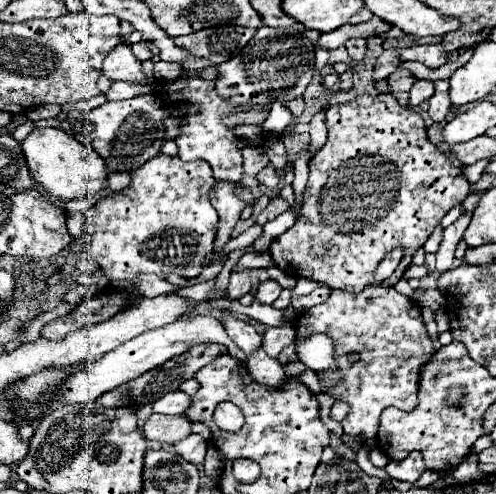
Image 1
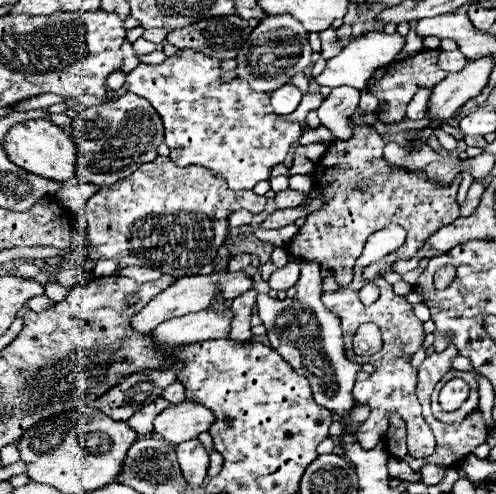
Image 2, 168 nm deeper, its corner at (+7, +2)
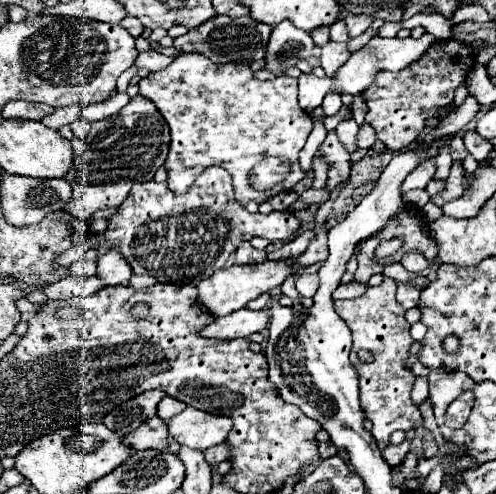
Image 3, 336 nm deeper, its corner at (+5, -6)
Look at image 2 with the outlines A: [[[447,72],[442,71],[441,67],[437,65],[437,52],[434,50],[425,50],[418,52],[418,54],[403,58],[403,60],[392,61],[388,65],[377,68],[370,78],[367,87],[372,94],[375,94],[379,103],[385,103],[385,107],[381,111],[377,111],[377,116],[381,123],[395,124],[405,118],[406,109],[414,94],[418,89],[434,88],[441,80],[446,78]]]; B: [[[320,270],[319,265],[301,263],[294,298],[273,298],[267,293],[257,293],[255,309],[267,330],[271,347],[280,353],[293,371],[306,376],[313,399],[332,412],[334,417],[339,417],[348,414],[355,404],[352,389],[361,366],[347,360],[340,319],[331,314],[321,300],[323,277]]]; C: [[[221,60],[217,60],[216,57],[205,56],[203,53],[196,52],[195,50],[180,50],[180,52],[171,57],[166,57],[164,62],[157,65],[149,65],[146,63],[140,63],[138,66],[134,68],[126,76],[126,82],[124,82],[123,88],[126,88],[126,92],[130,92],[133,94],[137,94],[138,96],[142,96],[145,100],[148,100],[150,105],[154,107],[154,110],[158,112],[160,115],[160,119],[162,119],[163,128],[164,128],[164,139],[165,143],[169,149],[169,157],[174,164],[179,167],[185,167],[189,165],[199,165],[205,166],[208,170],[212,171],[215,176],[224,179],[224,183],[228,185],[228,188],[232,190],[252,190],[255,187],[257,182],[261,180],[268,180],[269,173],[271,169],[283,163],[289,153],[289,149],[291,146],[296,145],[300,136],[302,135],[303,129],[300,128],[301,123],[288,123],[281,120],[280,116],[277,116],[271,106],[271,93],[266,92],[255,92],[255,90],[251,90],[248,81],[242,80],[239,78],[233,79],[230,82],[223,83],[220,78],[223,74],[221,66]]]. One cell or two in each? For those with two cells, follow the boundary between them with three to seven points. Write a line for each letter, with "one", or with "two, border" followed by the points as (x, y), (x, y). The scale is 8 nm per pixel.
A: one
B: one
C: one

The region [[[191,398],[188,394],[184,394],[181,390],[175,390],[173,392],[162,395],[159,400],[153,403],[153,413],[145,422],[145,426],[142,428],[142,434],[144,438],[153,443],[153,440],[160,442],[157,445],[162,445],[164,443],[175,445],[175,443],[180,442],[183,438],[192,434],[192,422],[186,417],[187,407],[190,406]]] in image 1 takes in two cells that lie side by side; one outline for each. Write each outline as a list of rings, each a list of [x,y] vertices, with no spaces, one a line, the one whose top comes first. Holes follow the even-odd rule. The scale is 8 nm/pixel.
[[[181,390],[162,395],[153,403],[153,413],[165,415],[186,415],[187,407],[190,406],[191,398]]]
[[[152,413],[144,425],[142,428],[144,438],[150,443],[157,440],[160,442],[157,445],[166,443],[174,446],[175,443],[192,434],[192,422],[186,415]]]

